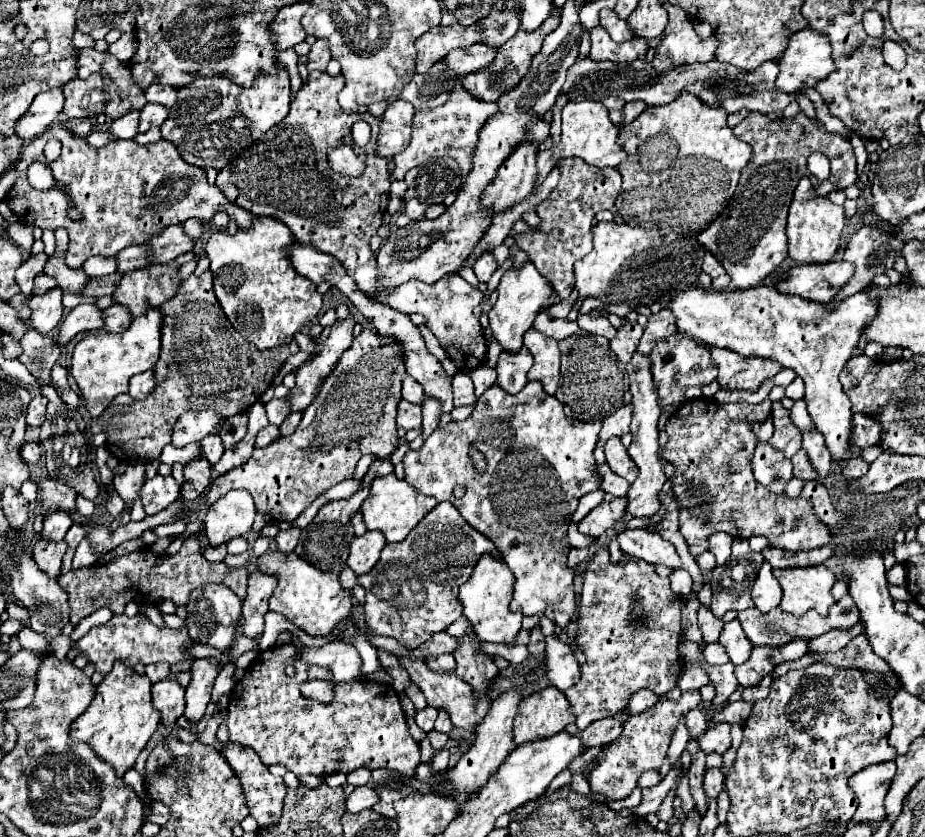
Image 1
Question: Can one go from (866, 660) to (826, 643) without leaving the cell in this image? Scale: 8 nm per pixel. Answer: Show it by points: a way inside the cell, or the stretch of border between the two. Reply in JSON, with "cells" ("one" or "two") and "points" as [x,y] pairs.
{"cells":"two","points":[[825,654],[836,653],[837,651],[843,650],[843,647],[846,647],[847,643],[850,643],[853,639],[855,639],[855,637],[864,635]]}

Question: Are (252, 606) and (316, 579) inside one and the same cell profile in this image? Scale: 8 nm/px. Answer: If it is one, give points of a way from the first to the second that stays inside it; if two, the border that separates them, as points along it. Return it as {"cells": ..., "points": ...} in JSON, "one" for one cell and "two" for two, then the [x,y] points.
{"cells":"two","points":[[257,570],[265,575],[275,576],[278,581],[277,588],[269,599],[268,606],[270,610]]}

